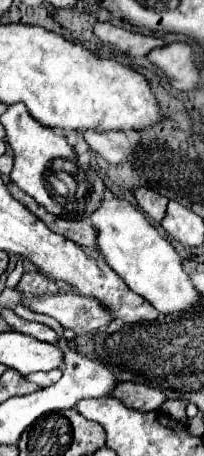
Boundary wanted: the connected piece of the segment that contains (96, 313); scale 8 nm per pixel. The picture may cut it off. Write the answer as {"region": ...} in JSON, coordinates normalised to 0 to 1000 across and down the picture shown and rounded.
{"region":[[[289,640],[270,649],[113,649],[103,667],[152,684],[270,697],[309,719],[338,719],[377,732],[475,724],[554,702],[515,675],[495,680],[495,667],[466,667],[466,658],[417,649],[377,649],[368,640]]]}

